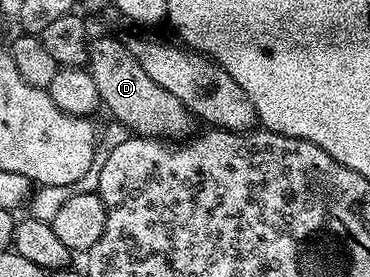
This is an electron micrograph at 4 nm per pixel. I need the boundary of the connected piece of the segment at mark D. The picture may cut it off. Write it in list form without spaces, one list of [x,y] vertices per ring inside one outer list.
[[[100,36],[88,46],[88,73],[94,78],[94,86],[98,86],[101,105],[121,124],[129,128],[129,133],[138,136],[163,138],[168,142],[176,142],[181,138],[193,135],[192,122],[194,116],[178,98],[158,86],[150,75],[142,70],[133,49],[112,36]]]

